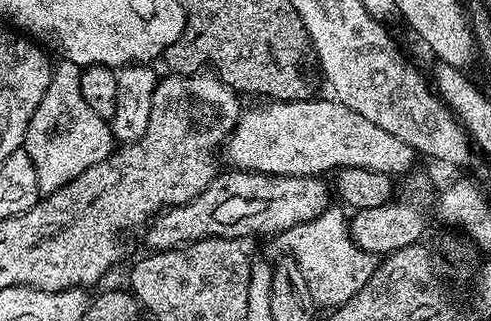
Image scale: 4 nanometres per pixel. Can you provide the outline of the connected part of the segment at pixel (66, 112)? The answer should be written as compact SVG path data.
M61 60L54 65L51 84L47 84L47 92L43 92L43 100L39 100L39 108L35 108L25 133L23 149L31 156L31 164L35 164L37 188L42 195L63 188L63 184L75 180L83 172L87 172L87 168L108 158L115 149L115 139L110 123L96 115L94 109L83 100L83 94L80 91L81 72L82 67L73 62Z

